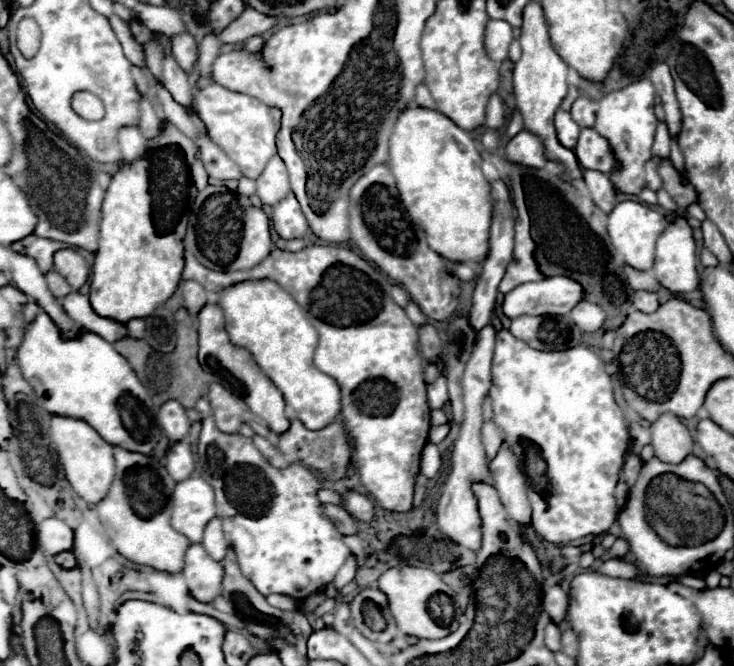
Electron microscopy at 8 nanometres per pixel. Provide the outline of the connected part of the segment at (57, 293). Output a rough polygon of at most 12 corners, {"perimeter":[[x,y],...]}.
{"perimeter":[[56,271],[46,273],[50,293],[56,299],[72,293],[66,279]]}

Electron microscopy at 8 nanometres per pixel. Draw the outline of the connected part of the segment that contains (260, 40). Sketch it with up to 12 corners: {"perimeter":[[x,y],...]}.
{"perimeter":[[254,35],[240,45],[250,55],[260,55],[264,49],[262,35]]}

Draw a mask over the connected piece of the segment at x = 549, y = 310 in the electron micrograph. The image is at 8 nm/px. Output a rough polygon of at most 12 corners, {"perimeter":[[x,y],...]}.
{"perimeter":[[546,277],[506,293],[502,311],[566,315],[584,295],[570,277]]}

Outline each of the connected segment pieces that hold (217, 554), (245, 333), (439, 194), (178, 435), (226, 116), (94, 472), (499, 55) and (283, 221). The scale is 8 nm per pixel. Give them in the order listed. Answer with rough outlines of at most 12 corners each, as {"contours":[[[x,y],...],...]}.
{"contours":[[[220,519],[206,525],[202,545],[216,561],[224,559],[228,543]],[[270,279],[222,289],[230,341],[308,429],[340,389],[312,363],[310,311]],[[398,113],[390,171],[430,249],[488,253],[492,197],[474,139]],[[166,401],[158,425],[170,441],[180,441],[190,419],[178,401]],[[216,81],[194,97],[208,137],[258,179],[276,153],[268,105]],[[52,415],[50,439],[72,489],[98,503],[112,445],[76,417]],[[490,19],[484,39],[488,57],[508,59],[512,25]],[[293,193],[274,205],[282,239],[304,237],[308,221]]]}

